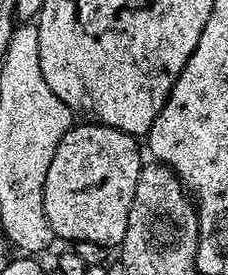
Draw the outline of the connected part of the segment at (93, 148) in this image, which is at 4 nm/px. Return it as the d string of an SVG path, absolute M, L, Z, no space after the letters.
M77 122L65 131L63 138L59 142L59 146L55 150L55 158L51 158L51 166L47 166L47 178L45 179L45 185L43 186L43 210L47 214L47 222L51 226L54 237L61 239L62 236L65 240L82 240L82 245L96 246L102 250L108 250L108 248L116 249L125 237L127 218L131 214L133 200L139 191L139 185L137 185L141 180L141 152L137 149L139 140L136 136L132 136L123 130L112 128L111 126L107 126L100 122L85 123L89 124L80 124L80 122Z

